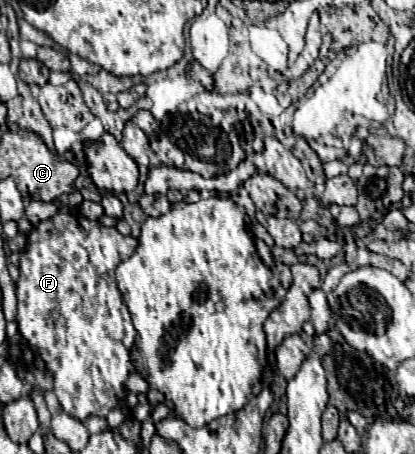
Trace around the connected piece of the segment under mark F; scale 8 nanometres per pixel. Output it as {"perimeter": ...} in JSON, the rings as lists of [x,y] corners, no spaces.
{"perimeter":[[[65,206],[61,208],[53,217],[44,222],[40,222],[38,226],[32,228],[32,232],[28,234],[28,242],[26,242],[26,248],[20,252],[20,278],[16,282],[16,296],[18,296],[18,330],[20,334],[28,340],[28,344],[32,348],[36,348],[42,356],[42,360],[46,362],[48,370],[52,372],[54,376],[54,392],[64,408],[66,414],[78,418],[78,420],[84,420],[86,416],[100,416],[104,418],[114,406],[120,406],[122,404],[122,398],[126,398],[122,386],[124,386],[124,380],[128,378],[130,372],[134,372],[134,366],[130,364],[130,348],[136,340],[136,330],[132,326],[132,320],[130,320],[130,312],[122,300],[122,294],[120,290],[116,288],[116,278],[114,278],[114,270],[116,266],[130,258],[136,250],[138,242],[136,238],[132,236],[122,236],[116,228],[106,228],[102,224],[98,224],[96,220],[88,220],[84,216],[78,214],[78,209],[72,206]]]}

